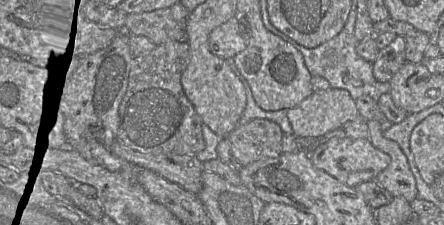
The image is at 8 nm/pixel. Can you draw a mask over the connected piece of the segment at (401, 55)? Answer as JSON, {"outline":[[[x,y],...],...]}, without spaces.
{"outline":[[[397,35],[389,45],[379,50],[373,62],[373,75],[376,80],[389,82],[392,79],[406,62],[405,47],[405,37]]]}

